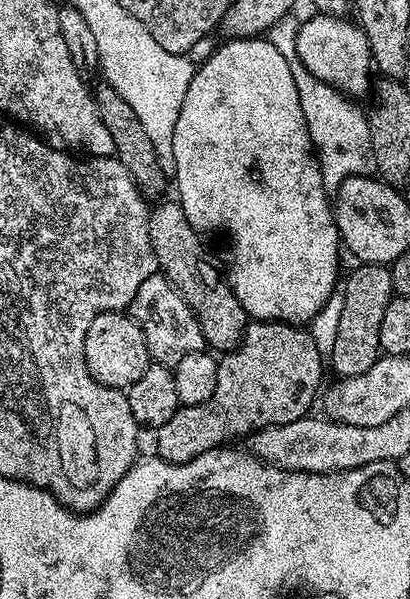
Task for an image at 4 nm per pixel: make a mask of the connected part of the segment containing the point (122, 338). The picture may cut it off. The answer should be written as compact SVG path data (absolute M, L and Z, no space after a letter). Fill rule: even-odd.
M106 310L93 319L89 332L85 332L85 364L93 380L112 386L114 390L126 391L145 376L147 369L153 365L153 359L145 344L145 332L141 332L130 313Z

